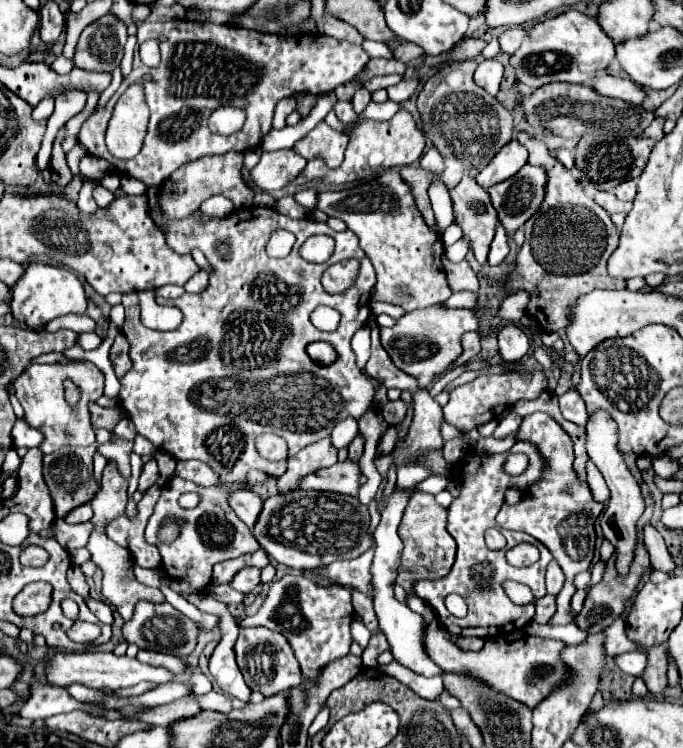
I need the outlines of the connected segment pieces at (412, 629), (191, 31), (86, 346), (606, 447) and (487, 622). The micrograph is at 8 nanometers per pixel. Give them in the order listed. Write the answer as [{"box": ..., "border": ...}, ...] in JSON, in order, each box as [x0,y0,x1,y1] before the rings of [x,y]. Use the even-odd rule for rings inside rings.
[{"box":[370,488,442,676],"border":[[[396,488],[394,494],[388,498],[388,506],[382,512],[382,520],[380,520],[378,528],[374,530],[376,548],[374,548],[372,568],[370,568],[370,574],[372,574],[370,584],[374,590],[374,610],[376,610],[376,616],[380,620],[380,628],[392,646],[392,654],[394,654],[396,662],[400,662],[402,666],[412,668],[412,670],[422,668],[424,676],[442,676],[442,670],[432,660],[428,660],[428,656],[424,656],[422,640],[424,640],[424,624],[426,622],[422,620],[420,614],[412,612],[406,604],[400,604],[394,598],[394,580],[398,576],[400,552],[402,552],[402,540],[398,536],[398,524],[402,520],[402,512],[404,512],[406,504],[408,504],[408,496],[404,496],[404,492],[400,492]]]},{"box":[78,20,368,186],"border":[[[170,20],[170,22],[142,22],[138,26],[138,38],[160,38],[166,36],[166,42],[160,42],[160,52],[162,52],[162,62],[158,68],[148,68],[142,64],[138,52],[134,54],[134,68],[132,74],[122,82],[122,86],[116,90],[116,94],[110,98],[106,108],[96,108],[94,114],[88,118],[88,122],[82,126],[78,142],[82,142],[88,150],[88,154],[98,156],[108,160],[116,172],[138,178],[146,182],[148,186],[162,184],[174,170],[178,170],[182,164],[194,162],[202,156],[208,154],[224,154],[230,150],[244,152],[260,144],[260,140],[272,130],[272,116],[278,100],[284,96],[294,96],[294,94],[328,94],[336,86],[352,82],[358,78],[358,74],[366,68],[368,64],[368,54],[362,50],[362,46],[350,44],[346,40],[338,40],[320,32],[310,32],[310,34],[298,34],[296,36],[280,36],[280,34],[260,34],[248,28],[236,28],[230,24],[206,24],[204,28],[196,28],[196,24],[188,24],[186,20]],[[144,74],[152,74],[154,82],[146,82]],[[132,84],[142,84],[146,98],[150,100],[150,126],[148,134],[144,140],[144,148],[140,150],[138,156],[132,160],[118,160],[114,158],[104,144],[104,130],[108,128],[108,120],[112,116],[116,100],[122,96],[122,92],[132,86]],[[218,106],[236,106],[246,112],[246,122],[244,126],[230,134],[230,136],[220,136],[212,134],[208,130],[208,118]]]},{"box":[78,332,102,350],"border":[[[94,332],[78,335],[78,345],[84,350],[96,349],[102,342],[102,339]]]},{"box":[586,412,644,572],"border":[[[598,412],[596,416],[592,416],[586,424],[586,450],[588,456],[594,460],[594,464],[600,468],[600,472],[604,474],[604,480],[612,492],[610,502],[606,506],[606,510],[600,516],[600,526],[604,530],[604,536],[616,546],[618,552],[618,560],[616,566],[622,572],[628,572],[628,566],[632,562],[632,552],[636,546],[636,522],[644,512],[644,498],[640,494],[640,486],[634,480],[632,472],[626,468],[622,454],[616,448],[616,422],[610,416],[604,416],[604,412]]]},{"box":[414,442,552,638],"border":[[[516,442],[510,448],[510,454],[526,454],[528,456],[528,468],[524,470],[524,474],[511,477],[504,472],[504,462],[508,454],[492,454],[492,456],[478,456],[474,452],[468,452],[468,456],[462,460],[462,492],[460,498],[452,502],[452,506],[448,508],[448,532],[452,534],[452,538],[458,544],[458,554],[456,554],[456,562],[452,566],[452,570],[438,580],[420,580],[414,590],[416,596],[420,596],[424,602],[428,602],[436,616],[440,616],[440,622],[446,624],[448,632],[456,632],[458,636],[482,636],[482,638],[494,638],[494,636],[504,636],[504,634],[512,634],[514,630],[524,628],[526,624],[530,624],[530,620],[534,618],[534,604],[524,604],[518,606],[514,604],[502,584],[506,580],[516,580],[516,582],[524,582],[530,586],[534,598],[542,598],[546,594],[546,586],[544,586],[544,574],[546,574],[546,566],[552,560],[550,550],[540,544],[536,538],[528,536],[528,534],[520,534],[520,532],[508,532],[504,530],[504,536],[508,540],[508,546],[502,550],[488,550],[488,546],[484,544],[484,532],[486,528],[496,526],[496,514],[500,510],[500,504],[504,502],[504,490],[516,486],[524,492],[532,484],[534,480],[538,480],[538,474],[542,472],[542,460],[540,454],[536,452],[534,444],[528,442]],[[522,542],[530,542],[534,546],[538,546],[540,550],[540,560],[534,566],[528,568],[514,568],[506,562],[506,552],[508,548],[522,544]],[[456,592],[460,594],[466,604],[468,604],[468,614],[464,618],[454,618],[446,606],[444,606],[444,598]],[[494,596],[496,596],[496,604],[494,604]]]}]

